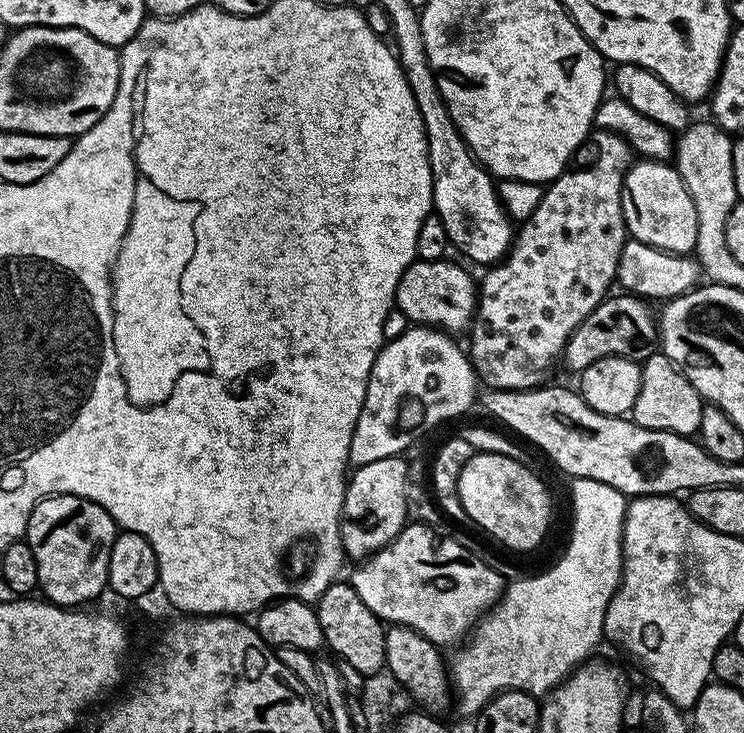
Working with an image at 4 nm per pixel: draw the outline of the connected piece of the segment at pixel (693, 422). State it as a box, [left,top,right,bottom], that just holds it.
[630,354,705,437]

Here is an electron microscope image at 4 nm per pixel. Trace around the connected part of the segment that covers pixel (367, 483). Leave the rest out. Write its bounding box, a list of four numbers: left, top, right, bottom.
[340,455,410,562]

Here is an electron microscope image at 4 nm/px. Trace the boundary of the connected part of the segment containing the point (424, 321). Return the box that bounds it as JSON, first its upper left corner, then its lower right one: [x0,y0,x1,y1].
[395,259,478,334]

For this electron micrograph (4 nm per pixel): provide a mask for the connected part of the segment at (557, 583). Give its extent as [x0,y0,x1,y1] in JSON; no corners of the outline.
[450,479,628,713]

